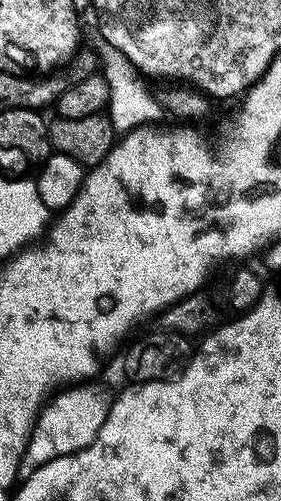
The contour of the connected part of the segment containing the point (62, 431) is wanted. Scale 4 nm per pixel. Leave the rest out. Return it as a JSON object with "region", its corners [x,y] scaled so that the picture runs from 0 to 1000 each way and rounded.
{"region":[[[288,764],[231,774],[203,782],[146,816],[128,832],[128,848],[114,856],[85,912],[71,918],[75,954],[103,952],[125,936],[178,924],[178,916],[274,904],[335,884],[349,860],[363,860],[363,844],[377,844],[391,806],[391,792],[335,770],[327,764]]]}

